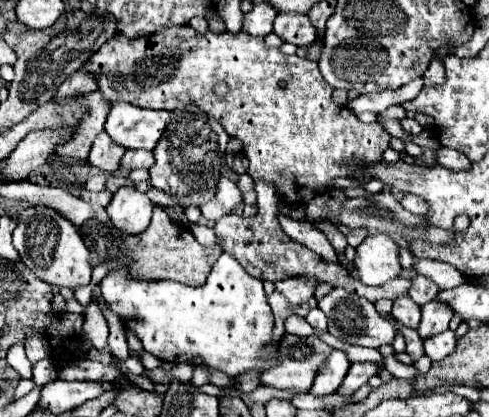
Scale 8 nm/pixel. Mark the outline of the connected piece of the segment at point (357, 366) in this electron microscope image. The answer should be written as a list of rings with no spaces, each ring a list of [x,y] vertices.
[[[353,363],[345,381],[341,383],[341,387],[337,389],[339,395],[353,395],[361,385],[367,383],[369,377],[377,375],[379,373],[379,367],[375,363]]]

